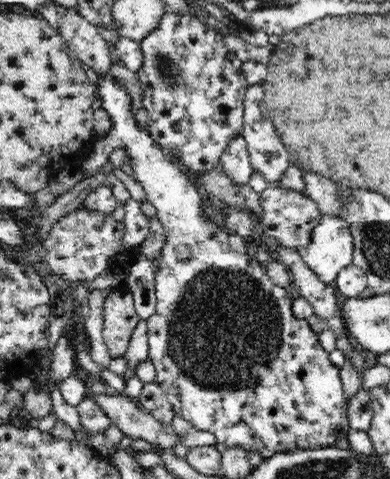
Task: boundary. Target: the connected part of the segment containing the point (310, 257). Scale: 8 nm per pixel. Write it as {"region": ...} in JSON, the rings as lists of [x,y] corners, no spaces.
{"region":[[[322,214],[312,228],[305,264],[328,285],[336,281],[340,270],[352,265],[354,260],[354,235],[351,222],[342,216]]]}

